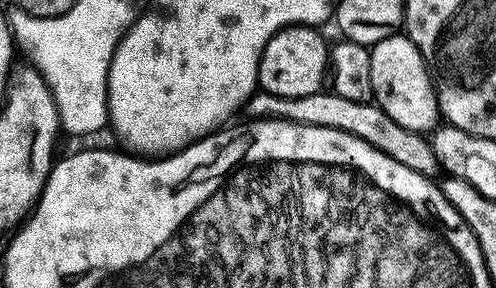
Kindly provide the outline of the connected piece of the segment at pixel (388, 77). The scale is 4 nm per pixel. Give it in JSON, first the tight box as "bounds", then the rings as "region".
{"bounds":[369,35,439,134],"region":[[[408,35],[385,37],[378,45],[369,49],[369,54],[371,87],[376,104],[380,105],[383,111],[387,111],[387,115],[391,115],[391,119],[395,119],[399,127],[407,127],[423,134],[436,130],[439,125],[439,108],[435,81],[431,76],[430,66],[415,47],[413,40]]]}

